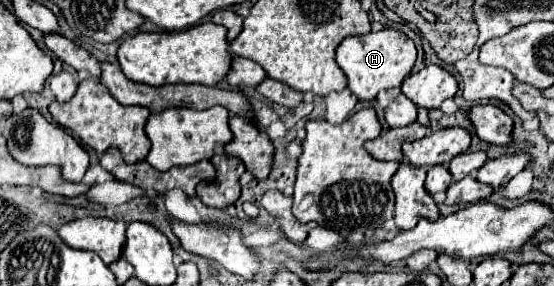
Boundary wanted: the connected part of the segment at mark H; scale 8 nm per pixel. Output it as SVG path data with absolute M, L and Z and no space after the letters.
M397 29L371 31L361 37L345 37L337 47L337 65L343 69L349 89L361 101L371 101L379 91L399 87L403 79L411 73L417 53L413 41Z

